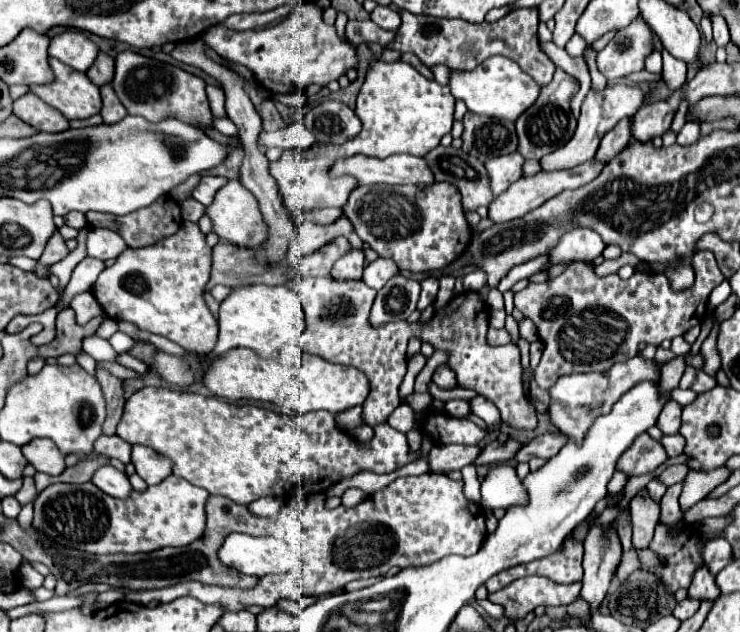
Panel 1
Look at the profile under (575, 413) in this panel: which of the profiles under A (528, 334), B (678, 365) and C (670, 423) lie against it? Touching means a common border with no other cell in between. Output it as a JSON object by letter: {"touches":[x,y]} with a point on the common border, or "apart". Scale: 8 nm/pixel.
{"A":"apart","B":{"touches":[660,374]},"C":"apart"}

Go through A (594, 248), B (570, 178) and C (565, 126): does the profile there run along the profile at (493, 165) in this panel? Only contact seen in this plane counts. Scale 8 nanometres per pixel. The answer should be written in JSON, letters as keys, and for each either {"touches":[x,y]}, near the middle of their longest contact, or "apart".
{"A":"apart","B":{"touches":[508,186]},"C":{"touches":[521,155]}}

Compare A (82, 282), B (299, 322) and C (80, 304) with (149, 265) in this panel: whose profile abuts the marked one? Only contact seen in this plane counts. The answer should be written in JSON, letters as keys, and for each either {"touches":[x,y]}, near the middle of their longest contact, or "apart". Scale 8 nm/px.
{"A":{"touches":[96,278]},"B":{"touches":[217,335]},"C":{"touches":[97,301]}}

